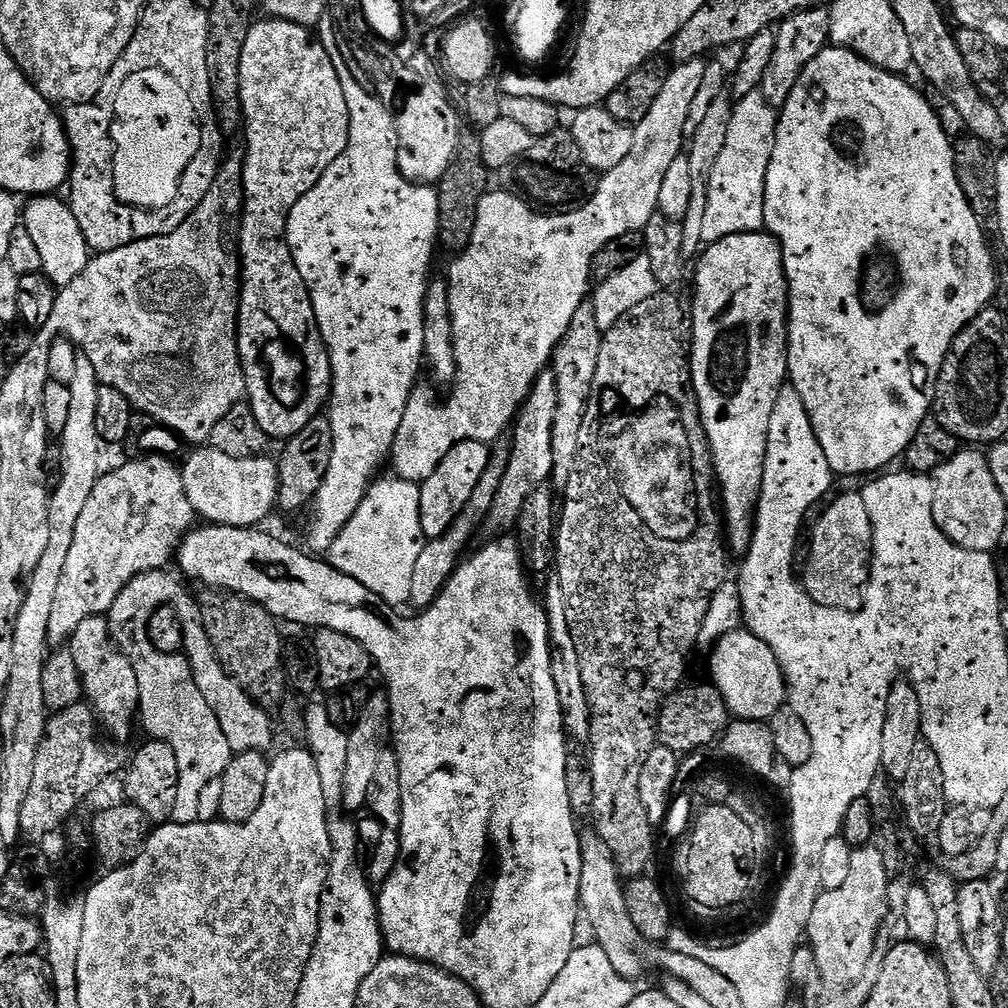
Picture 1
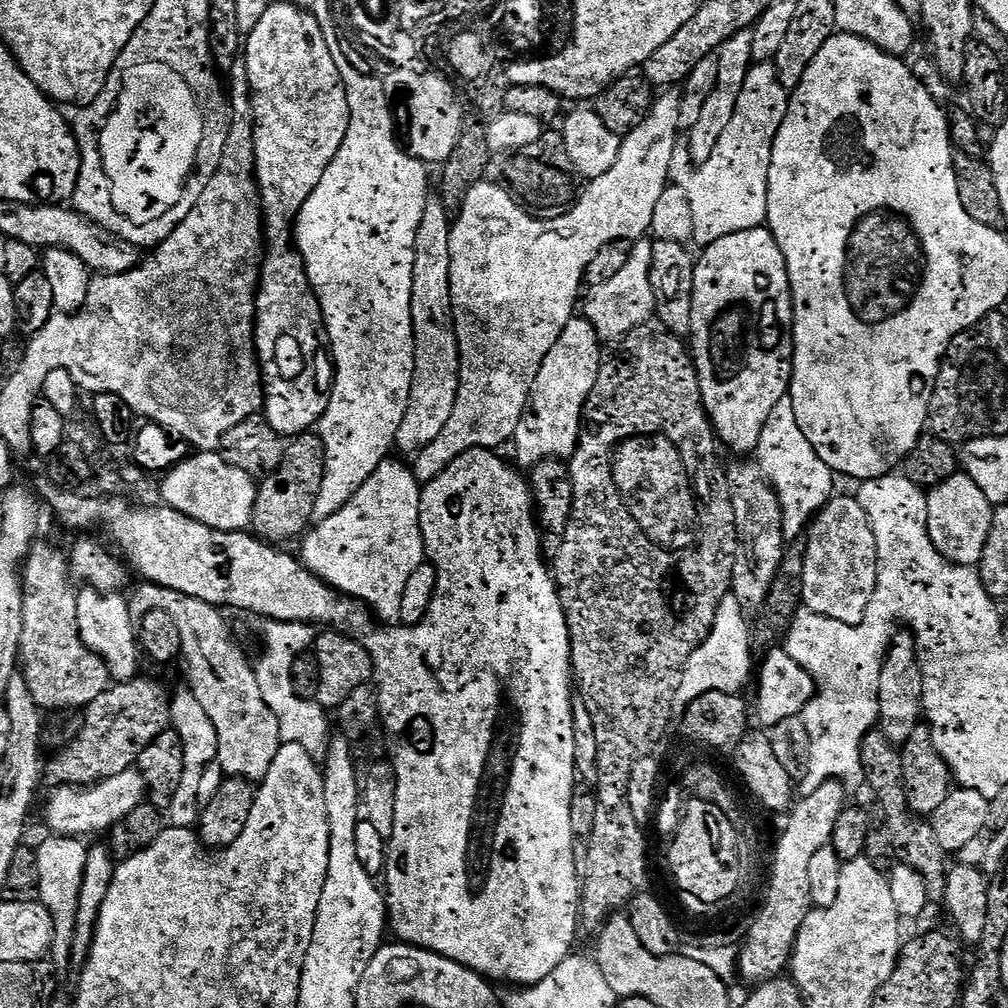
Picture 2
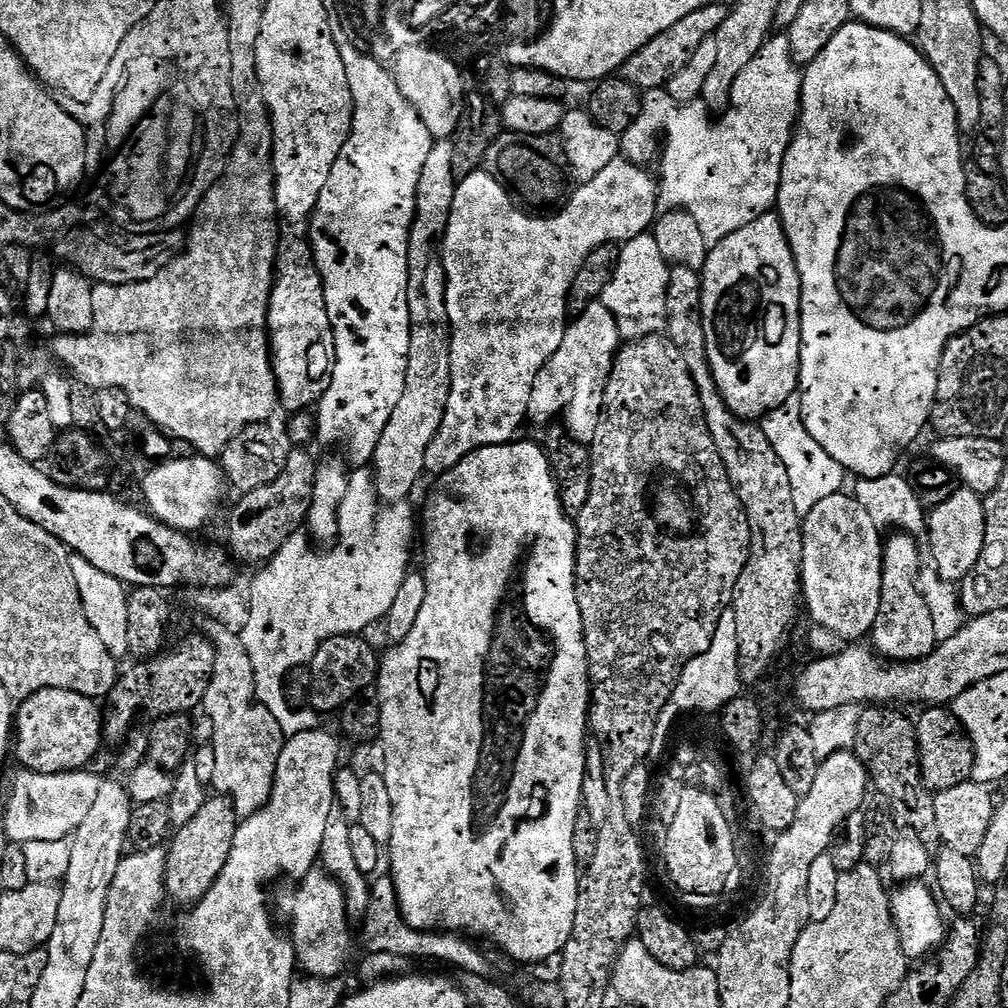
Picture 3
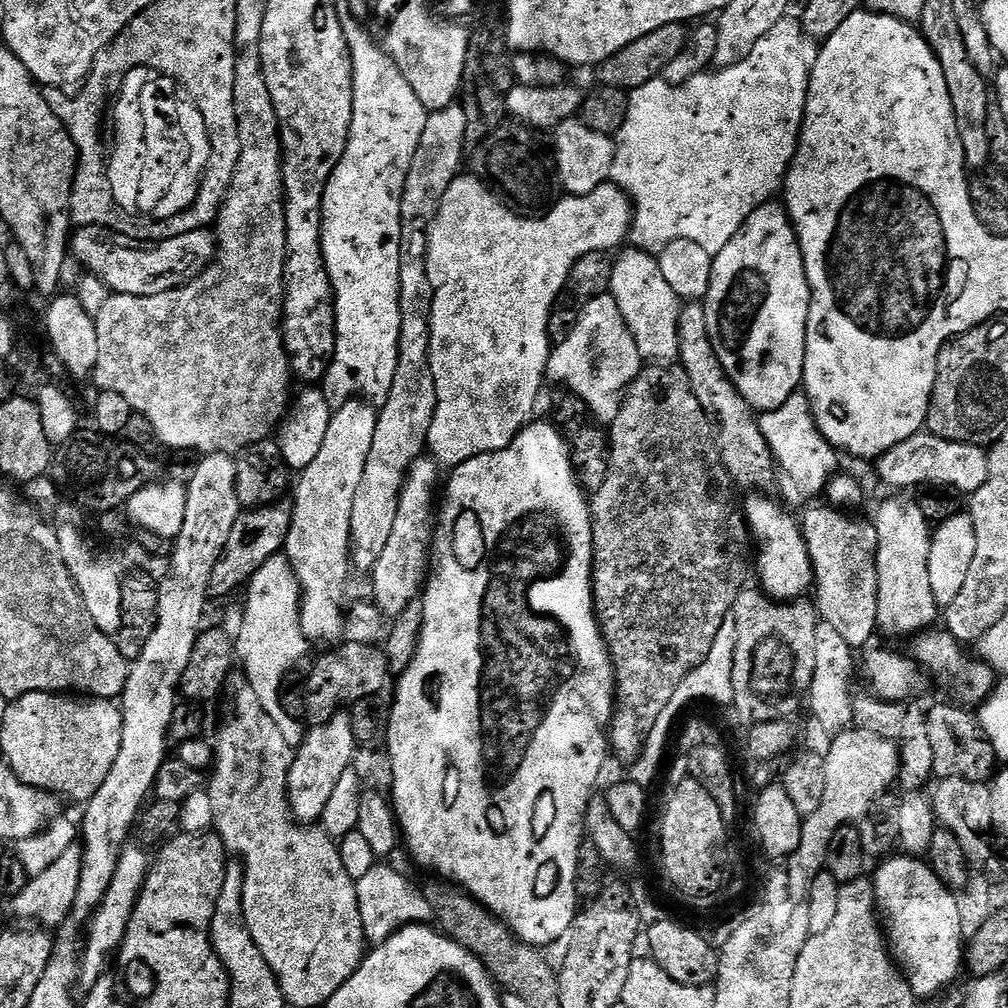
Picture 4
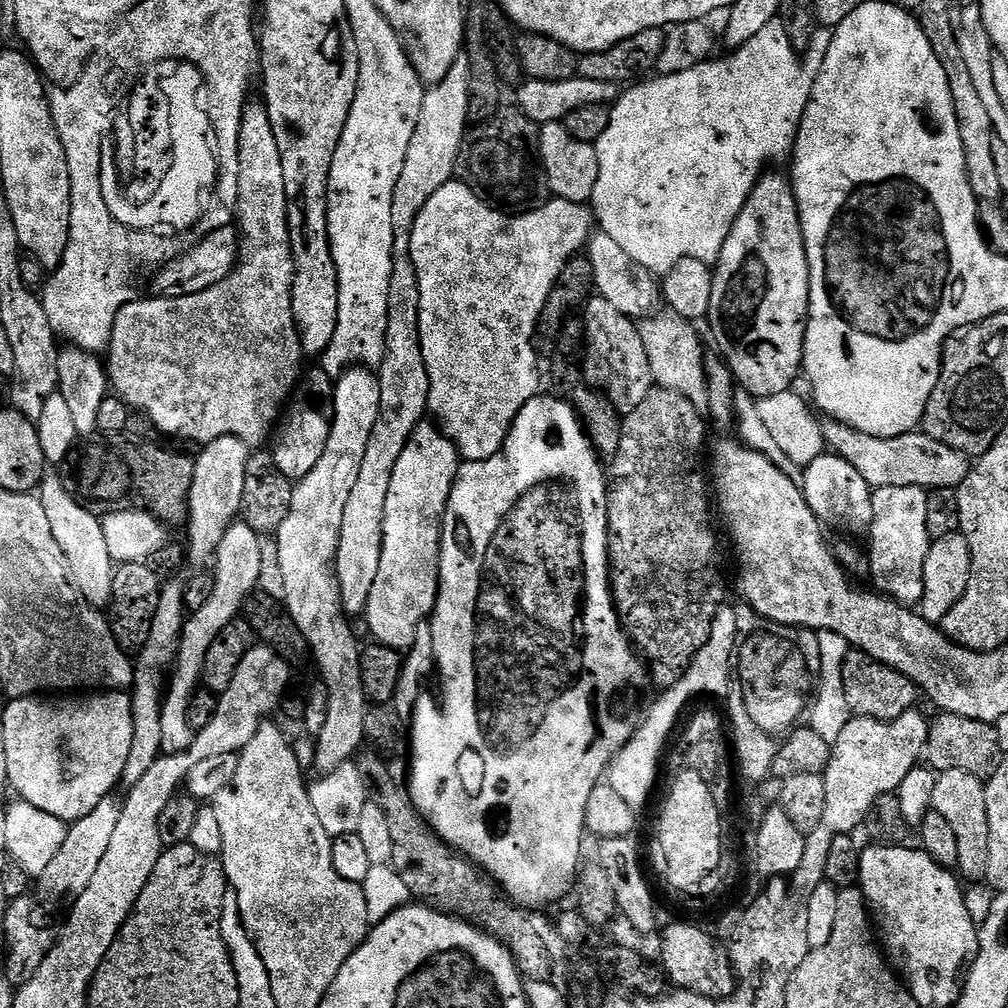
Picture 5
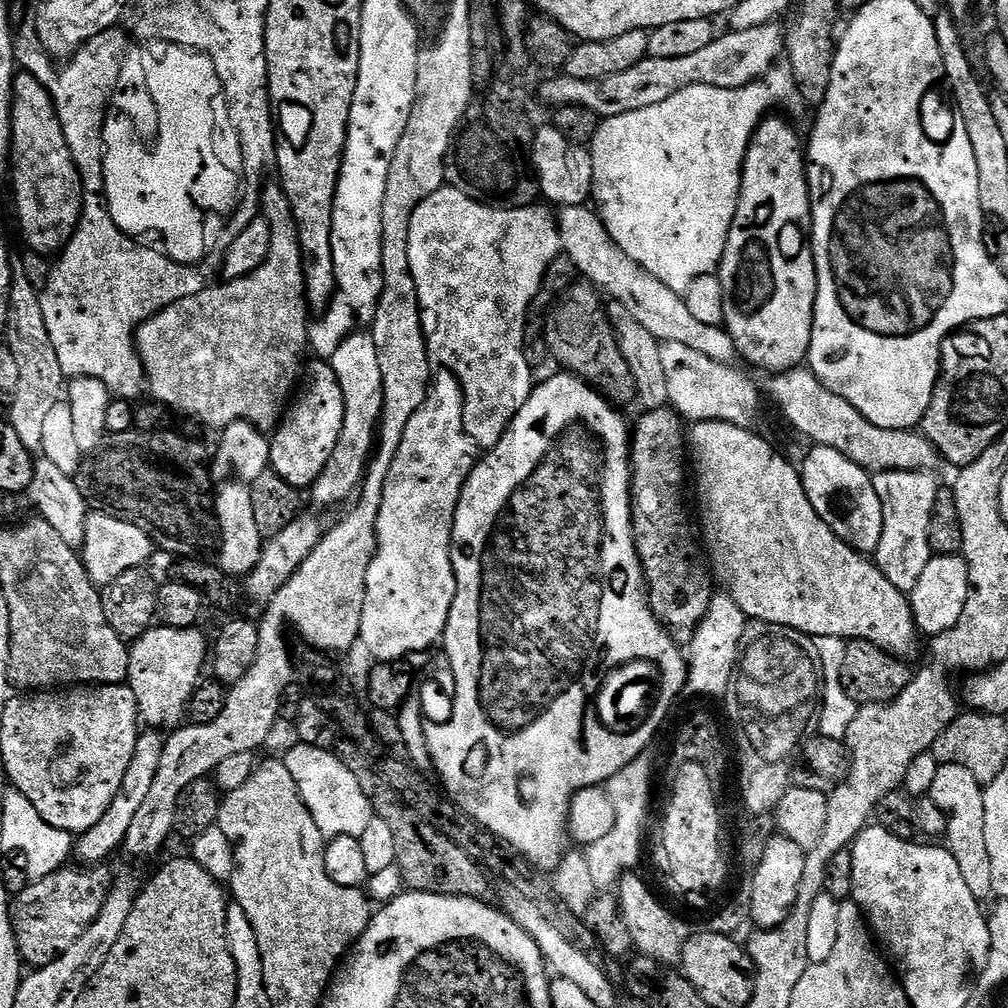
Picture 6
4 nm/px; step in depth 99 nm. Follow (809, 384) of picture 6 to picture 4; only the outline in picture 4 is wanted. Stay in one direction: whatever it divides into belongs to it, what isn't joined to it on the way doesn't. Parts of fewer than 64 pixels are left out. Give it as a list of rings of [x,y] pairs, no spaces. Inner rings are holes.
[[[921,430],[906,442],[891,448],[875,461],[876,472],[892,488],[916,488],[935,486],[937,488],[956,488],[961,494],[976,492],[986,482],[990,474],[988,452],[979,444],[950,442]]]

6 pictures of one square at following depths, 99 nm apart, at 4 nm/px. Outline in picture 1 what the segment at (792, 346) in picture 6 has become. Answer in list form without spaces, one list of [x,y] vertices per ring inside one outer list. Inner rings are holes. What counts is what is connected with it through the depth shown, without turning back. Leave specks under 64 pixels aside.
[[[764,230],[734,234],[730,238],[722,238],[718,242],[707,245],[699,253],[696,262],[696,301],[691,301],[690,304],[692,318],[692,343],[690,345],[692,385],[696,391],[696,401],[700,407],[700,421],[704,427],[704,438],[707,447],[711,449],[710,464],[714,469],[718,496],[722,501],[722,520],[726,525],[726,544],[731,551],[733,548],[737,552],[737,557],[743,558],[748,555],[748,548],[752,545],[756,509],[760,502],[760,487],[764,477],[766,446],[770,434],[770,413],[774,411],[774,402],[778,402],[778,394],[786,387],[786,381],[788,380],[788,279],[784,273],[784,255],[780,249],[780,241]]]

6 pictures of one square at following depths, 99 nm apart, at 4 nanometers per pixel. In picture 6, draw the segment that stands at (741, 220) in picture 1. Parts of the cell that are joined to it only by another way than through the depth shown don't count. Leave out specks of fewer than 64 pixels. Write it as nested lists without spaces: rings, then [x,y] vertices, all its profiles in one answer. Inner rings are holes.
[[[774,66],[761,79],[752,84],[746,84],[741,88],[719,88],[718,86],[704,86],[702,84],[691,84],[684,90],[678,90],[670,94],[664,102],[657,102],[654,106],[646,106],[646,110],[630,110],[630,114],[618,114],[600,121],[600,128],[594,134],[590,145],[592,158],[592,196],[598,215],[604,221],[604,228],[612,235],[615,242],[624,253],[638,266],[642,266],[658,282],[662,282],[678,293],[688,291],[690,282],[699,276],[713,275],[720,267],[720,259],[726,250],[726,238],[730,234],[730,226],[734,222],[734,214],[740,197],[740,175],[744,169],[744,158],[748,153],[748,143],[752,140],[757,126],[762,118],[767,117],[773,110],[780,110],[783,104],[797,103],[798,93],[796,83],[792,77],[791,70],[786,66]]]

